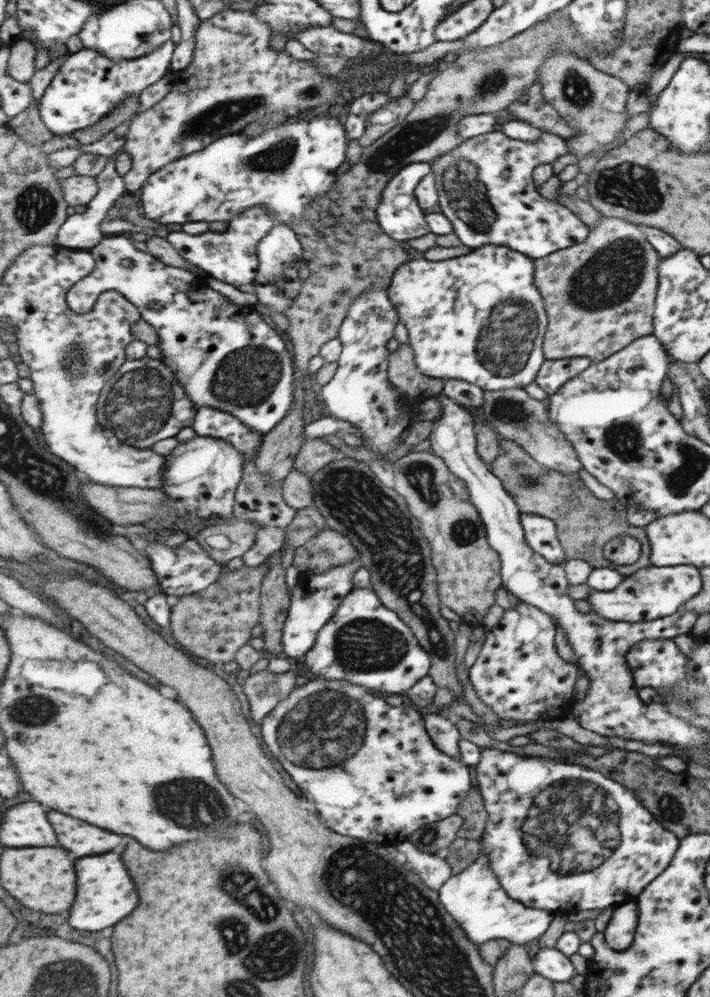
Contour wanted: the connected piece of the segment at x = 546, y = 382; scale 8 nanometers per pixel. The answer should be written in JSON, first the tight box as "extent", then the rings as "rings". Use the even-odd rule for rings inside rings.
{"extent":[536,357,591,395],"rings":[[[588,357],[563,358],[560,360],[547,360],[538,372],[536,384],[549,395],[554,394],[564,384],[580,374],[591,364]]]}

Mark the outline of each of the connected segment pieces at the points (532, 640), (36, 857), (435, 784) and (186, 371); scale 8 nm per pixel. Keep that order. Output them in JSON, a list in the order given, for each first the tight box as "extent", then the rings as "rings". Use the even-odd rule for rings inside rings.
[{"extent":[468,602,578,722],"rings":[[[519,602],[517,608],[505,610],[496,626],[488,629],[476,662],[468,668],[468,680],[477,696],[490,706],[500,719],[516,722],[563,720],[570,717],[574,684],[578,680],[578,664],[564,661],[556,649],[555,620],[534,605]]]},{"extent":[2,848,78,912],"rings":[[[6,848],[2,856],[2,880],[16,898],[38,912],[68,912],[78,900],[78,870],[66,848]]]},{"extent":[261,676,474,844],"rings":[[[318,676],[282,701],[262,722],[261,733],[266,746],[280,759],[308,800],[316,804],[320,816],[332,829],[344,836],[376,844],[400,844],[424,824],[457,814],[474,781],[468,766],[460,759],[448,756],[434,740],[430,740],[424,725],[420,714],[410,706],[390,706],[390,702],[386,704],[386,698],[382,700],[368,694],[366,687]]]},{"extent":[68,235,297,435],"rings":[[[115,235],[107,237],[99,246],[96,246],[94,249],[90,250],[90,252],[96,257],[98,266],[96,266],[96,270],[92,272],[92,275],[87,276],[84,280],[80,280],[80,282],[72,288],[71,294],[68,296],[68,303],[71,304],[74,311],[82,314],[90,313],[94,310],[98,300],[100,300],[100,294],[104,294],[104,292],[108,292],[108,290],[120,291],[128,297],[128,300],[140,307],[140,311],[143,312],[143,318],[152,324],[154,328],[158,329],[158,333],[160,333],[160,344],[158,344],[158,346],[162,348],[162,359],[166,360],[167,363],[171,365],[172,369],[176,371],[177,379],[181,381],[181,384],[185,385],[188,395],[190,395],[192,399],[198,403],[198,408],[216,406],[216,408],[224,409],[226,412],[231,412],[232,414],[239,416],[240,420],[244,421],[244,424],[248,424],[248,426],[252,426],[254,429],[257,429],[266,435],[274,431],[275,428],[287,418],[287,416],[291,415],[292,410],[296,407],[297,387],[297,376],[294,376],[293,354],[288,352],[288,342],[282,338],[282,334],[280,334],[274,326],[270,326],[270,322],[266,322],[266,320],[262,318],[262,314],[260,314],[260,311],[256,305],[240,306],[240,304],[234,304],[234,302],[232,302],[226,294],[218,292],[218,290],[214,290],[214,288],[209,285],[207,278],[200,277],[188,269],[180,268],[176,265],[166,264],[152,252],[149,252],[146,247],[135,243],[134,240],[131,240],[128,236]],[[124,258],[127,258],[132,262],[130,267],[122,266],[122,260],[124,260]],[[154,302],[163,304],[164,307],[159,310],[154,310],[154,308],[152,308],[152,304],[154,304]]]}]

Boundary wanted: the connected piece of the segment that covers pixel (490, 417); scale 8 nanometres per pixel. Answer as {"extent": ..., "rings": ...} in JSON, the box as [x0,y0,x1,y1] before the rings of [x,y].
{"extent":[479,388,583,477],"rings":[[[508,388],[507,391],[488,390],[484,392],[484,404],[479,415],[485,424],[499,433],[500,439],[515,441],[546,468],[579,477],[582,475],[583,461],[579,459],[575,445],[567,439],[559,424],[551,420],[547,401],[536,400],[521,388]]]}

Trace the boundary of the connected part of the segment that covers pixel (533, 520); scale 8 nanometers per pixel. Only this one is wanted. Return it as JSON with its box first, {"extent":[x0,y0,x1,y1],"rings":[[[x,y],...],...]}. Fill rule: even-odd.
{"extent":[522,514,564,565],"rings":[[[522,514],[523,527],[526,529],[527,540],[536,553],[551,561],[553,565],[562,565],[564,548],[556,536],[556,524],[550,517]]]}

